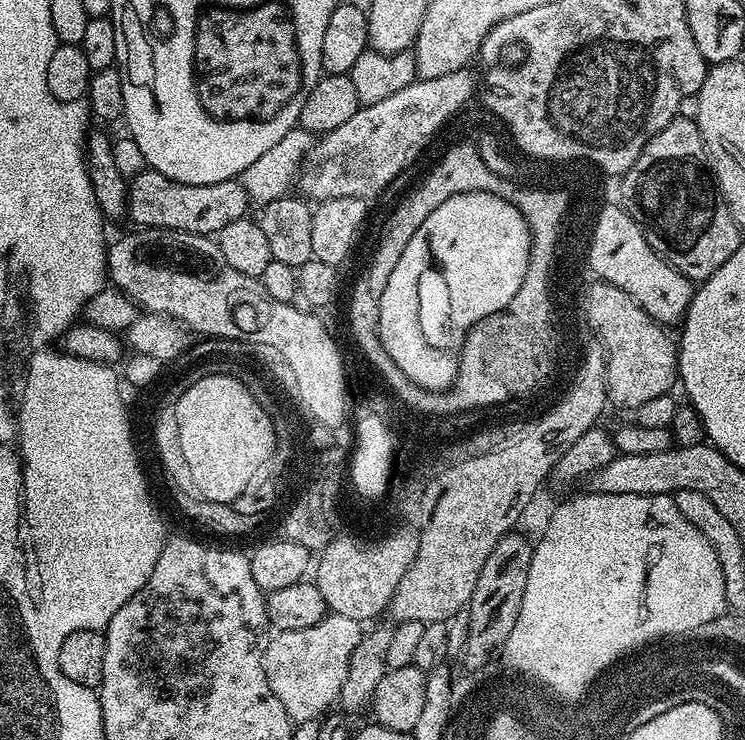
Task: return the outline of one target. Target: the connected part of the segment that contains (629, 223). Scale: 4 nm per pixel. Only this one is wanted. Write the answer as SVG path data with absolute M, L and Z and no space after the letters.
M619 203L608 204L596 213L596 222L593 226L592 240L589 242L586 263L592 267L592 272L597 281L618 286L650 318L654 318L665 326L683 321L688 313L694 291L693 281L686 277L674 266L670 266L646 242L644 231L634 222L634 218Z

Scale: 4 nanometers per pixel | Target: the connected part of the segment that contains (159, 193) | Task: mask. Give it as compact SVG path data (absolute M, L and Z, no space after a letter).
M145 170L131 177L128 186L128 216L140 228L165 228L215 237L222 226L249 215L250 201L239 179L213 184L187 184L166 178L166 174Z

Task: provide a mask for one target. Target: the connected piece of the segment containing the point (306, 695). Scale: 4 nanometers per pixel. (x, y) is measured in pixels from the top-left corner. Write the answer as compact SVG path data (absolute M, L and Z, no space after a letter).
M329 614L322 622L306 626L306 630L276 632L273 640L263 645L270 690L274 690L274 698L282 702L282 710L296 724L323 717L329 711L327 708L339 701L342 682L346 682L346 672L361 635L361 621Z

